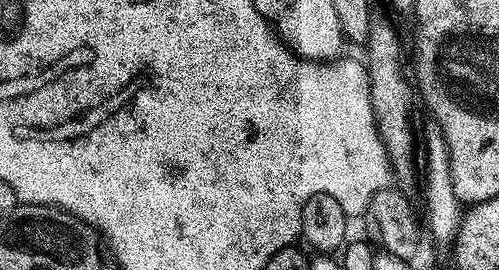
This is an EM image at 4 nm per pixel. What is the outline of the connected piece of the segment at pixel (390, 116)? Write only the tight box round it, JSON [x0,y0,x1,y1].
[366,21,414,172]

